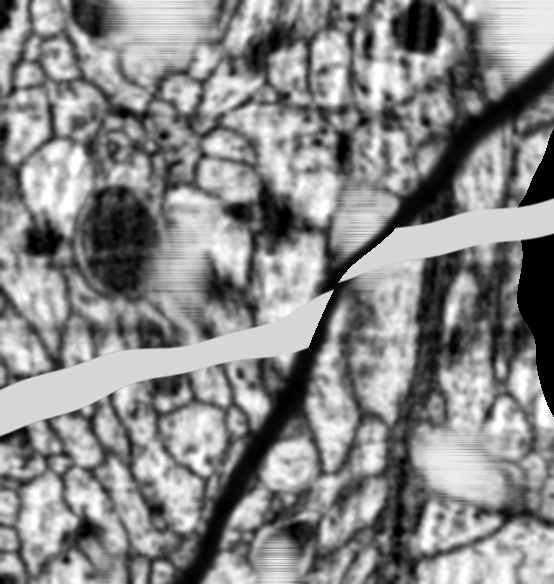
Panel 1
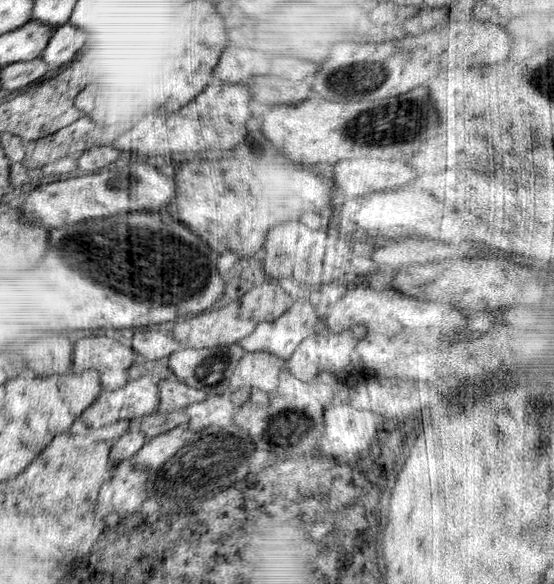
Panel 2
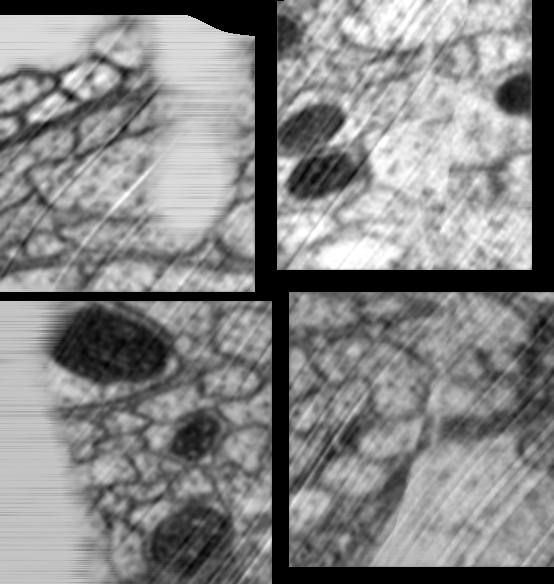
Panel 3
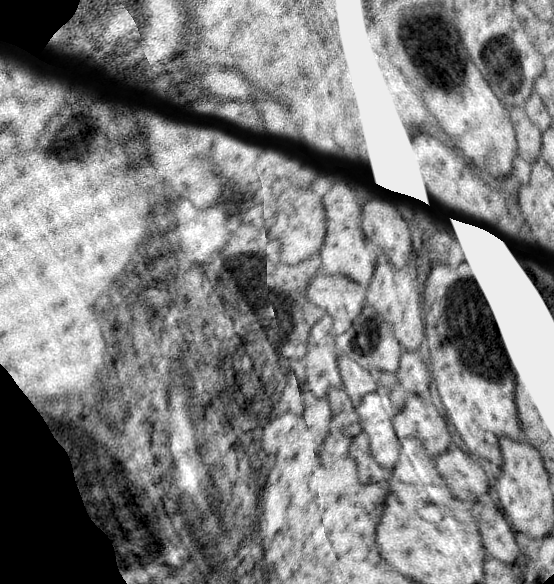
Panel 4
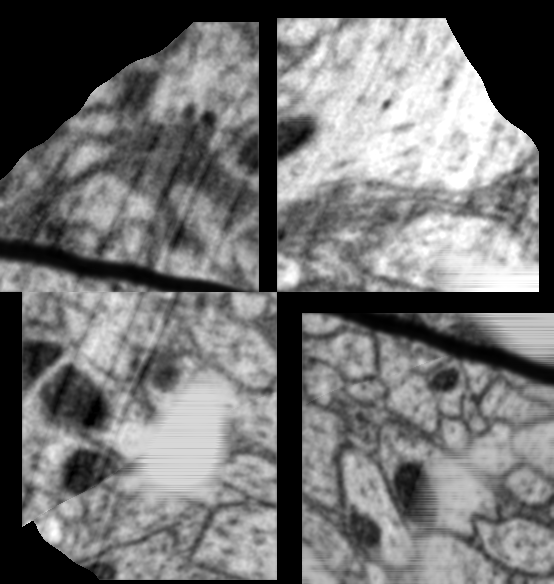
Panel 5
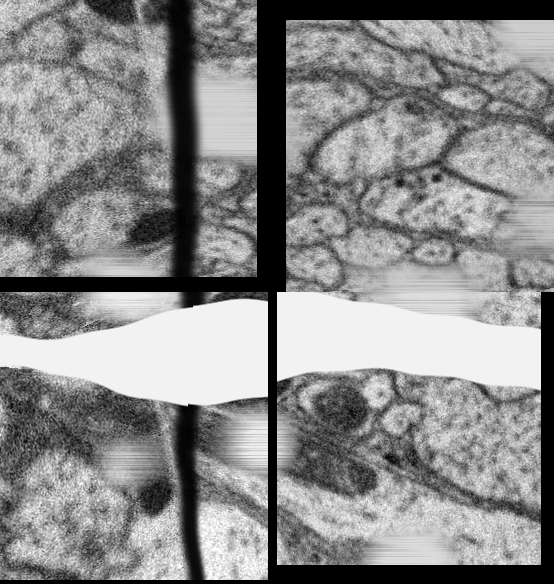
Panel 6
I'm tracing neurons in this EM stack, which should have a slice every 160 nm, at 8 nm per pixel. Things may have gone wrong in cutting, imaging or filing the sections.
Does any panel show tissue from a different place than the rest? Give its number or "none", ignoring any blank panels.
1

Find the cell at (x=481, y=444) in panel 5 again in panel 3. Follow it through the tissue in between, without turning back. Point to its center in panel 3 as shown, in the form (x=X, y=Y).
(x=81, y=433)

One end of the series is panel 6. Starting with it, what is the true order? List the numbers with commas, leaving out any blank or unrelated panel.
6, 5, 4, 2, 3

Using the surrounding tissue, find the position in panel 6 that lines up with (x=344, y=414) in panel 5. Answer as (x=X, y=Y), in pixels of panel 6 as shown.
(x=332, y=190)

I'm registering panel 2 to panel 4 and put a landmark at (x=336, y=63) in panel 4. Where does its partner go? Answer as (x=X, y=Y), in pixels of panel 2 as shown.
(x=462, y=176)

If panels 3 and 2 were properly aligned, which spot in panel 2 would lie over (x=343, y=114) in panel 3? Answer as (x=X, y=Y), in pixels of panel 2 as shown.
(x=388, y=67)

